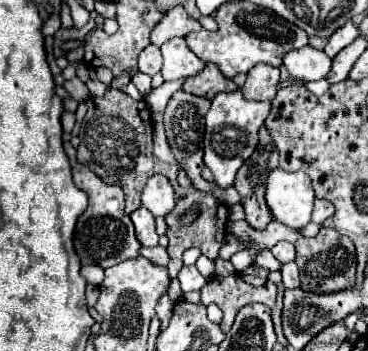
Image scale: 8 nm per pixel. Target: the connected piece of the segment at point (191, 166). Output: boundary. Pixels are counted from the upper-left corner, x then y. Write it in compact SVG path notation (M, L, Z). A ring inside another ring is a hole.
M175 92L171 96L171 100L167 102L167 108L165 108L165 132L167 132L167 142L171 146L171 152L175 156L175 160L179 162L179 168L185 170L185 174L189 176L189 180L193 182L193 186L201 192L213 192L223 204L227 206L235 206L241 202L241 196L237 194L235 188L229 188L227 192L221 190L219 186L207 182L201 178L201 168L203 168L203 130L205 130L205 112L209 110L209 100L205 98L199 98L199 96L189 96L187 92Z

